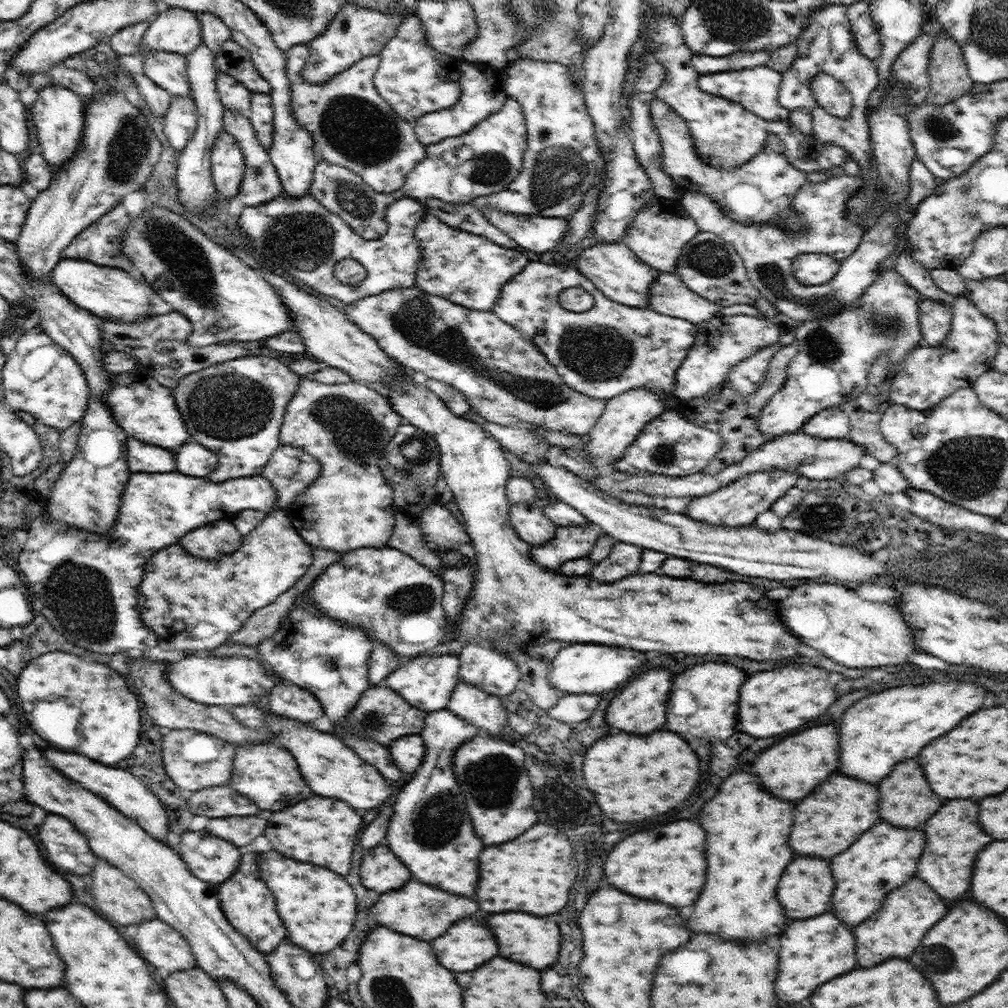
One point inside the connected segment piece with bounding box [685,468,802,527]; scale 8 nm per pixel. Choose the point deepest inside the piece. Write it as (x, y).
(736, 504)

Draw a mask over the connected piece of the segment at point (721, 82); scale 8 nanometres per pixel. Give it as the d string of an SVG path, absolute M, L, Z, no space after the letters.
M756 65L752 68L714 72L702 74L698 79L698 86L702 92L723 96L727 100L741 104L746 110L768 121L786 120L789 118L789 110L780 106L778 93L782 82L782 73L766 65Z

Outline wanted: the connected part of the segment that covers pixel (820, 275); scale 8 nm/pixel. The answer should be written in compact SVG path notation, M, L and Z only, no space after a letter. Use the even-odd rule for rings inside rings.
M824 253L799 254L793 260L792 274L806 286L828 282L839 271L841 261Z

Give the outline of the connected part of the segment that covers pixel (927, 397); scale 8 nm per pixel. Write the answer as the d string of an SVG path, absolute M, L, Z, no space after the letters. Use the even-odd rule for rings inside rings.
M967 296L953 298L950 329L943 345L934 348L938 356L924 356L924 347L909 350L891 378L890 403L923 410L939 404L954 391L973 387L973 382L993 368L1000 338L994 321Z

